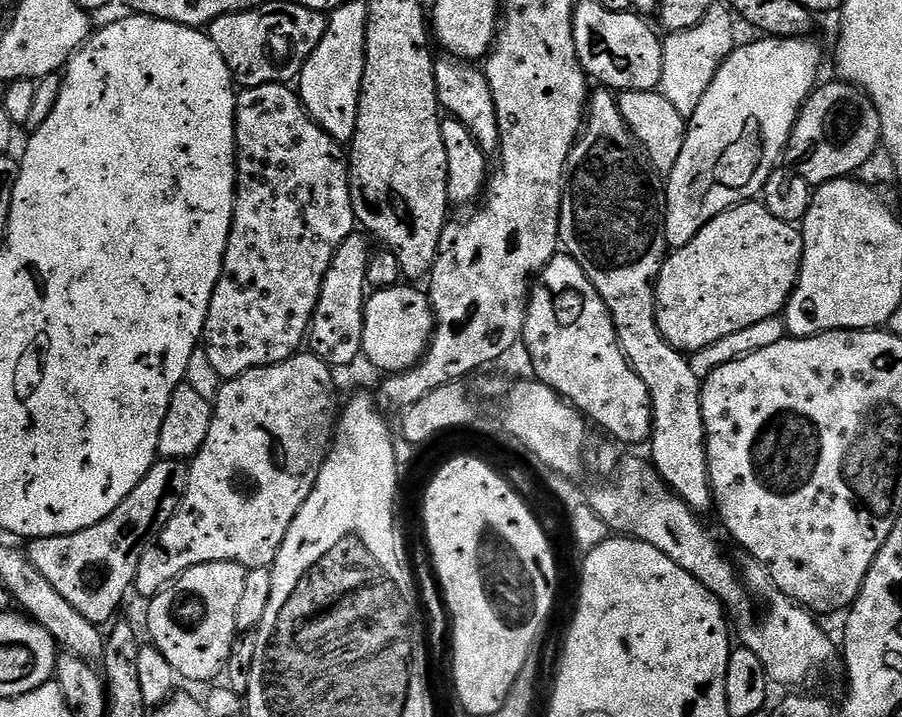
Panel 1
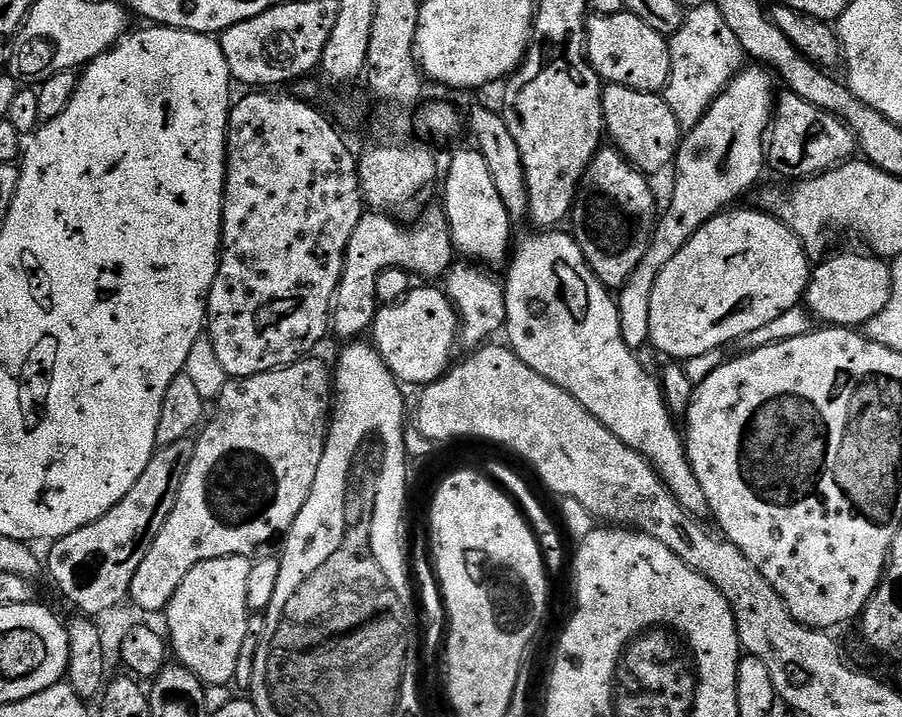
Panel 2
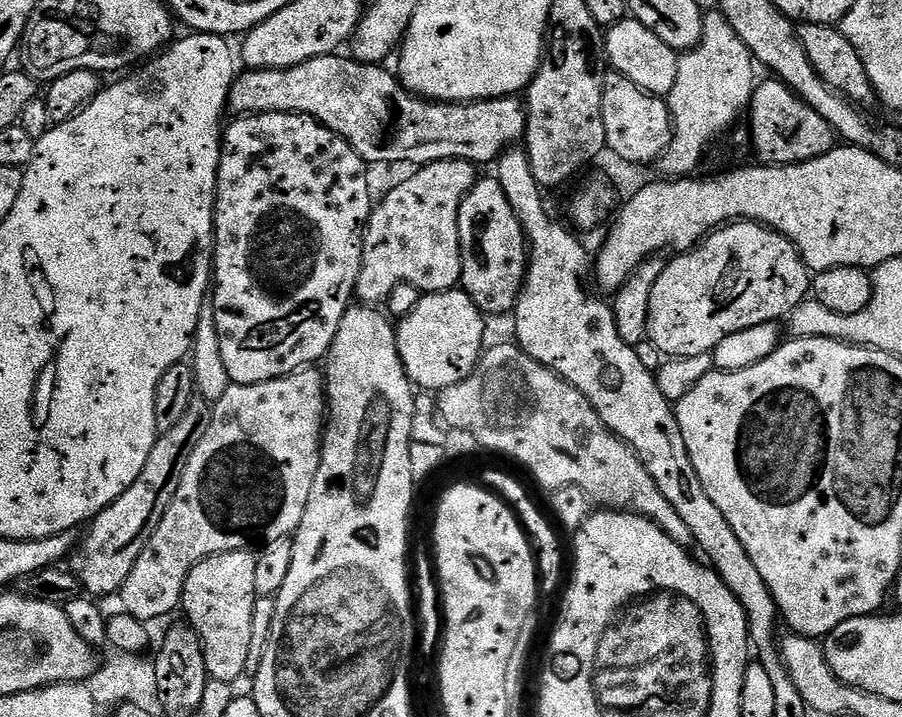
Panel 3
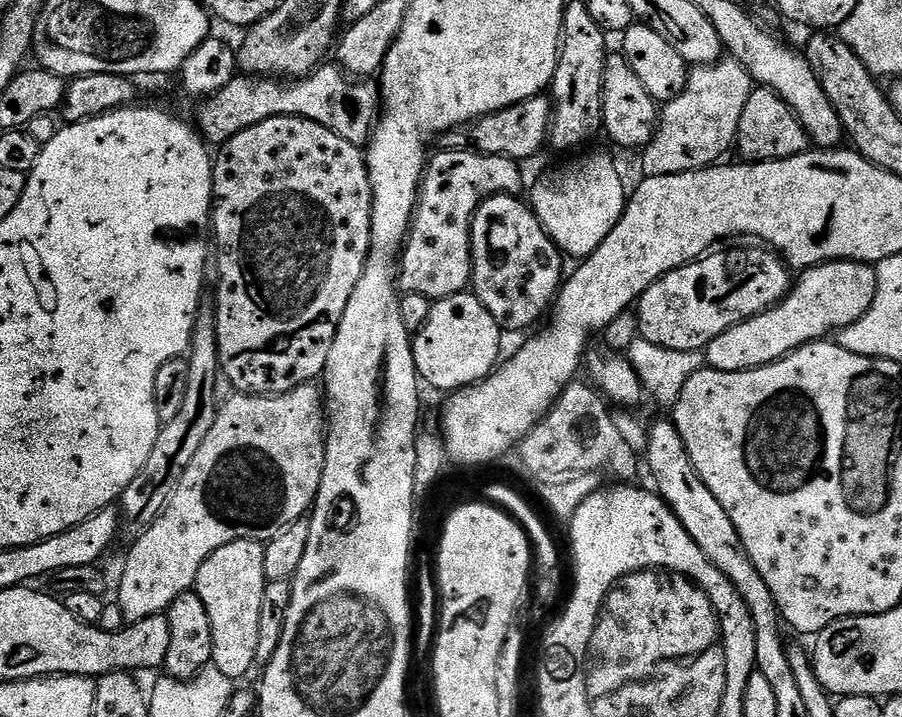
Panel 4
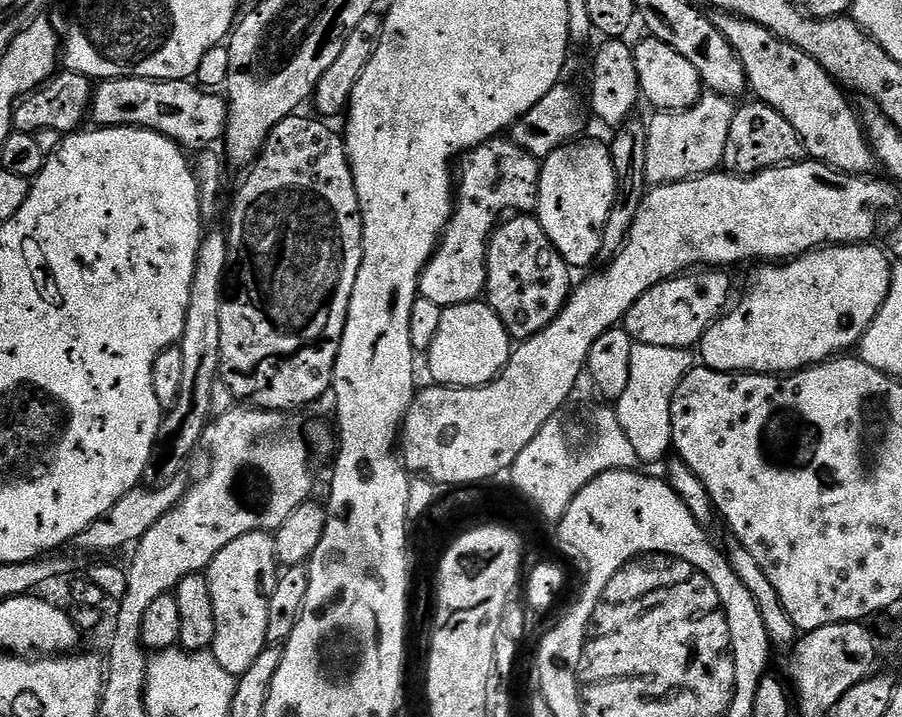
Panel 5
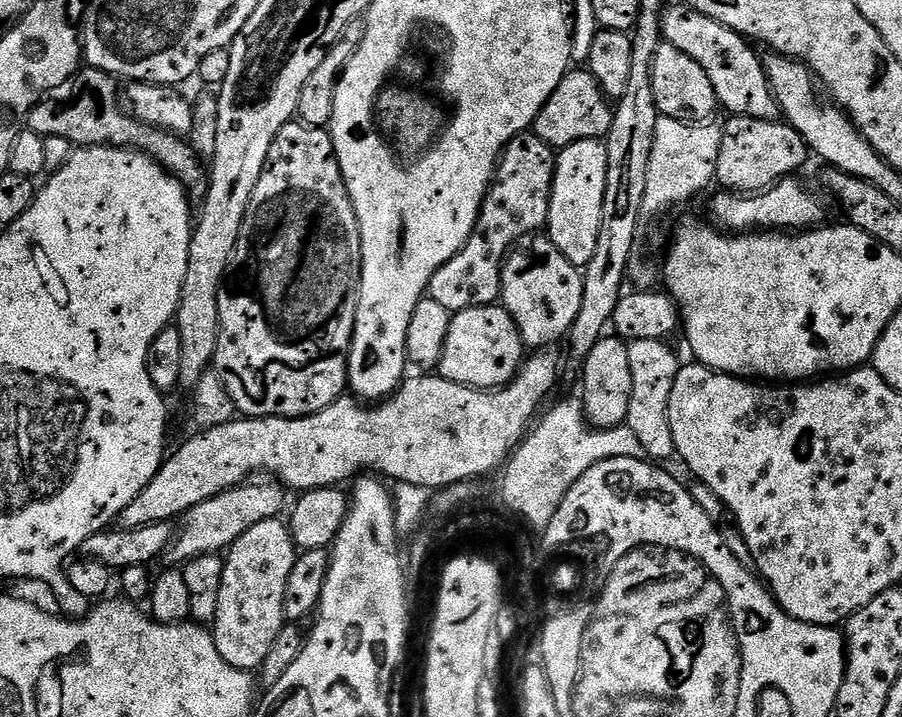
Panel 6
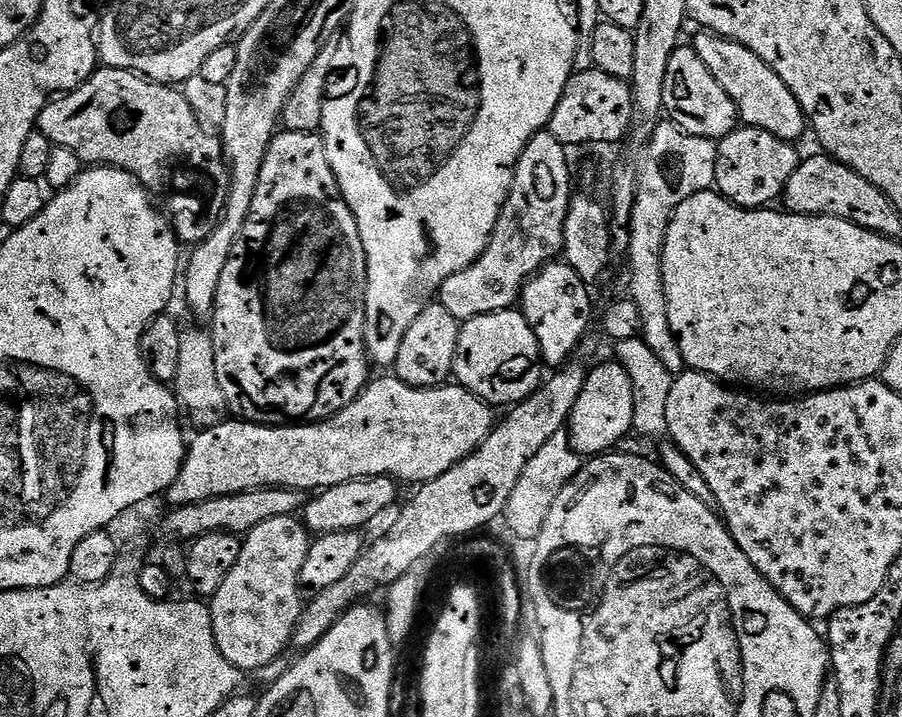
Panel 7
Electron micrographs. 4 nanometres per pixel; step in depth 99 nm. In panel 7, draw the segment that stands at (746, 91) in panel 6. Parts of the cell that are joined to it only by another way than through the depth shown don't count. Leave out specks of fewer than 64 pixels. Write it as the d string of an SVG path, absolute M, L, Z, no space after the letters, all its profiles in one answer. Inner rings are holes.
M704 30L697 33L694 47L698 58L702 58L706 70L714 74L718 86L730 94L736 104L739 123L749 128L770 130L770 134L783 140L799 141L799 136L806 132L806 117L798 98L790 94L786 82L782 82L782 78L778 78L778 74L774 74L774 70L770 70L758 54L754 54L754 50L746 50L746 46Z

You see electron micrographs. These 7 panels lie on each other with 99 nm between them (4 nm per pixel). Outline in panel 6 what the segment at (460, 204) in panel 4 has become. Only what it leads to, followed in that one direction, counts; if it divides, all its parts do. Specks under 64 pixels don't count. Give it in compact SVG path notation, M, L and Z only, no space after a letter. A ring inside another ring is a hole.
M535 131L519 132L504 147L492 188L484 199L478 222L462 250L446 262L428 283L427 295L453 314L496 304L500 299L502 270L508 253L525 238L547 225L554 186L557 153Z

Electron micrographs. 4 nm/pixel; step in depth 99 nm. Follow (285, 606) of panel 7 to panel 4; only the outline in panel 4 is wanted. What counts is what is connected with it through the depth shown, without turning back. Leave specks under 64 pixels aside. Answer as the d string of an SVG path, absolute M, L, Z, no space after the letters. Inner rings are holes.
M239 540L214 550L198 570L194 591L210 614L212 631L212 664L233 682L257 667L258 622L262 622L262 598L266 594L264 544L259 540Z

